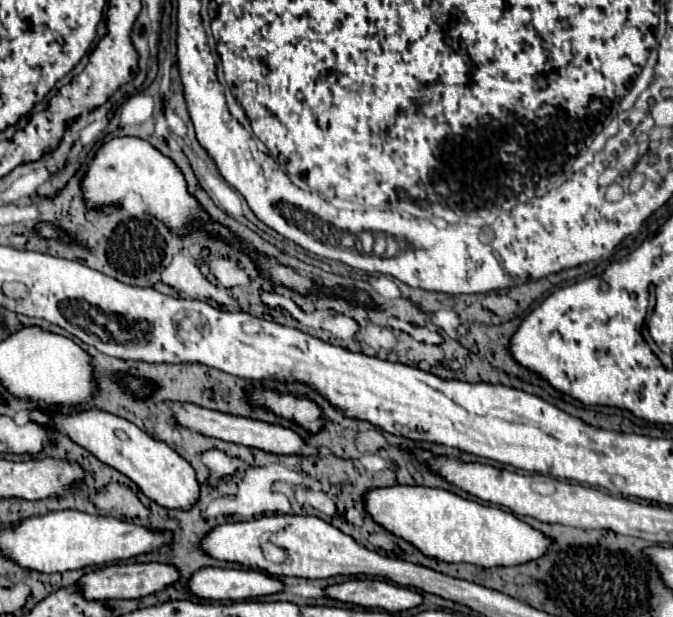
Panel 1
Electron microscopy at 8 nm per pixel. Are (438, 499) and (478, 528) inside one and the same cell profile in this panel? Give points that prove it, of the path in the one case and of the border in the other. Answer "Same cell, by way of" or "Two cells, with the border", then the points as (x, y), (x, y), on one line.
Same cell, by way of (461, 509)

